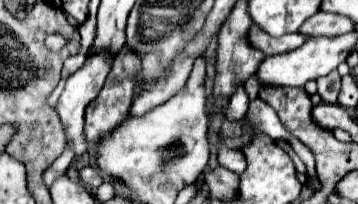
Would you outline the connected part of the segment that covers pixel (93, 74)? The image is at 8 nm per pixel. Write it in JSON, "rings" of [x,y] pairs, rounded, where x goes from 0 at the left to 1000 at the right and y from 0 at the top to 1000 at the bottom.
{"rings":[[[271,260],[260,279],[243,279],[237,319],[182,397],[182,446],[170,456],[170,475],[165,475],[159,515],[154,515],[154,544],[159,544],[159,564],[165,564],[170,603],[176,603],[187,701],[198,711],[209,770],[249,740],[249,701],[243,701],[243,681],[232,662],[232,603],[237,603],[232,564],[237,564],[237,525],[277,466],[277,446],[282,446],[282,426],[293,407],[293,377],[310,348],[310,289],[316,279],[304,260]]]}

